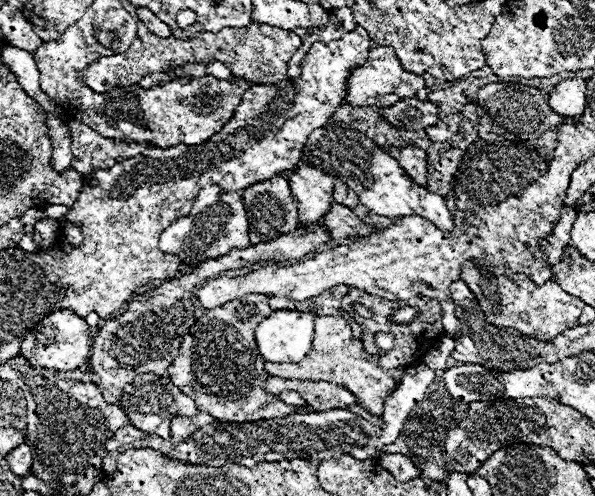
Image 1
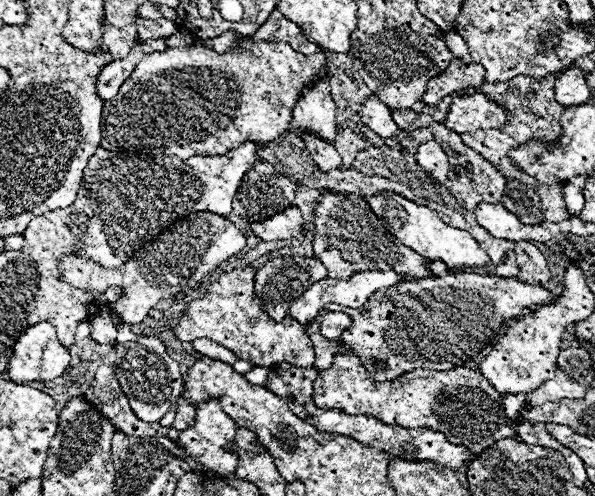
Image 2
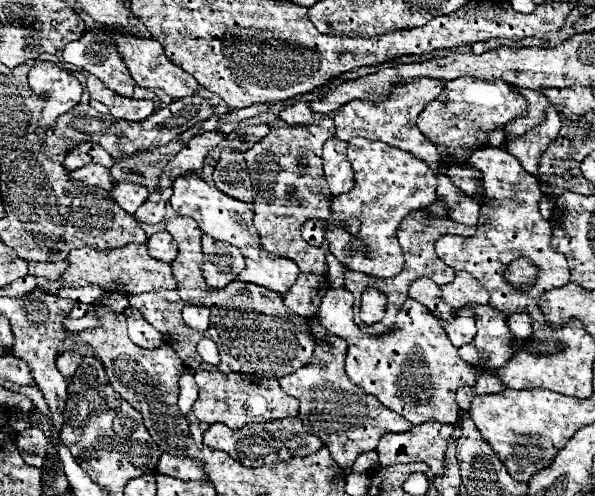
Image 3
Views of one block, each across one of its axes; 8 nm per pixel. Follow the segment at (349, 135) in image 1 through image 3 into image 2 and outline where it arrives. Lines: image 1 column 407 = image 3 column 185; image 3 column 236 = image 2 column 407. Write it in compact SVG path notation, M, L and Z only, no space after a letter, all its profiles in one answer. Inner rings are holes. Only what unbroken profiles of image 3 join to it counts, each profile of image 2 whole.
M390 192L368 198L368 204L378 218L386 218L386 230L392 236L402 236L400 242L406 244L408 248L412 248L414 252L420 252L420 256L428 256L428 260L440 260L448 268L454 268L454 270L462 268L464 272L470 272L472 268L482 270L482 268L490 266L490 258L482 252L478 242L468 232L444 224L438 218L438 214L428 210L426 206L414 204L406 198L402 198L398 194L390 194ZM370 270L370 272L356 272L352 274L348 280L338 280L338 278L326 278L326 280L320 280L316 284L310 286L310 290L306 290L298 300L294 300L290 304L290 316L294 320L298 320L302 324L302 328L306 328L310 324L310 320L314 320L318 316L318 312L326 306L326 304L340 304L340 306L348 306L348 308L362 308L366 302L368 302L368 296L380 288L386 288L386 286L392 286L392 284L398 284L402 280L410 280L410 276L402 276L398 272L389 270L386 272L380 272L376 270Z

